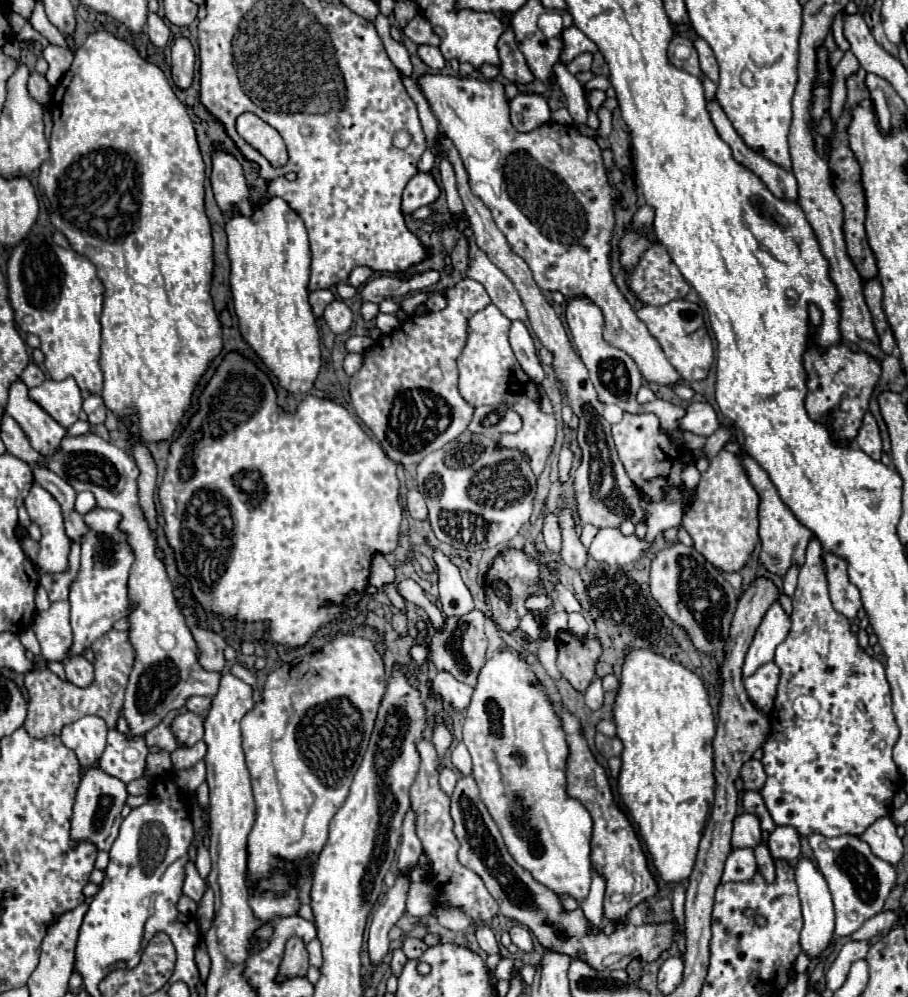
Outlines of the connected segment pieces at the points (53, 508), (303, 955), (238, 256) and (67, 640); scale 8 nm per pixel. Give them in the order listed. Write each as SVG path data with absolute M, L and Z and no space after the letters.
M32 485L30 495L24 499L30 519L40 527L40 553L36 559L36 570L40 573L68 571L68 555L72 541L64 531L60 505L40 485Z
M290 937L286 941L284 959L280 963L276 981L284 981L290 977L304 977L308 973L310 961L308 961L308 949L306 943L300 937Z
M272 199L264 205L254 205L252 217L234 215L226 221L228 257L230 257L230 289L234 309L240 323L240 333L262 363L274 373L278 385L292 395L308 393L320 371L322 353L316 329L316 319L308 305L308 275L310 275L310 247L302 219L288 207L284 199Z
M56 601L50 605L48 611L36 613L32 629L42 647L42 653L40 657L36 657L36 663L64 659L72 645L68 601Z

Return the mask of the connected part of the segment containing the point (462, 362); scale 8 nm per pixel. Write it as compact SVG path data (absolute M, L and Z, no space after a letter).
M494 305L484 307L476 315L468 319L468 339L458 357L458 391L466 403L472 405L496 405L496 403L512 403L516 413L522 419L522 429L518 433L500 435L498 443L504 449L516 449L528 457L528 463L538 477L546 465L548 455L554 447L556 437L556 419L554 415L546 415L540 409L540 393L538 387L526 377L526 383L520 383L516 377L518 361L508 343L510 319L502 315L502 311Z

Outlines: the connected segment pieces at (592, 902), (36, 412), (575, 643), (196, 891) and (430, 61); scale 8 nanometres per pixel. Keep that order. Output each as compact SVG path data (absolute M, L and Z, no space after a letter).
M594 873L592 885L590 885L590 893L588 899L584 899L584 903L580 903L580 909L584 911L584 917L588 919L590 931L596 933L598 927L602 927L602 899L604 899L604 877Z
M22 381L12 383L6 413L18 421L30 439L30 445L42 457L56 455L56 451L60 451L66 429L60 427L60 423L56 423L38 403L28 397L28 387Z
M560 631L556 645L558 645L556 663L562 677L566 677L576 691L584 693L590 681L594 679L594 663L602 653L600 643L592 637L576 637L568 631Z
M192 861L186 863L184 871L186 871L186 877L184 877L184 895L188 895L190 899L194 899L198 903L202 899L206 883L200 879L200 875L196 871L196 865Z
M420 45L418 47L418 55L420 55L420 59L430 67L430 69L434 69L434 71L440 71L442 67L444 67L444 55L440 53L440 49L438 47L430 47L430 45Z

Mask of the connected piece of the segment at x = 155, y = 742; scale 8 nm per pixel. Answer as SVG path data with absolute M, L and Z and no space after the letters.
M162 721L156 729L152 729L152 731L146 735L146 745L148 745L148 747L158 747L169 753L174 752L178 748L177 741L172 737L166 721Z

